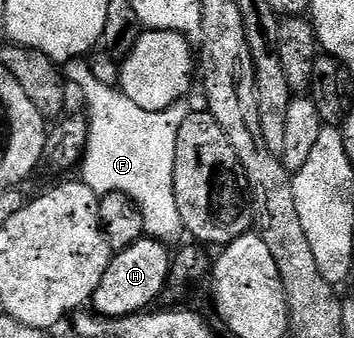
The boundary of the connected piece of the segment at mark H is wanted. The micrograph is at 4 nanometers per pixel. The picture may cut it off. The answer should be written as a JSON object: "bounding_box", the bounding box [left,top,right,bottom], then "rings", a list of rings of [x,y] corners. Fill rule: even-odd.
{"bounding_box":[92,238,172,316],"rings":[[[143,238],[130,244],[127,248],[115,251],[110,257],[108,270],[104,270],[104,278],[100,278],[100,286],[96,286],[92,301],[93,311],[100,316],[133,316],[149,309],[150,304],[167,287],[170,279],[172,252],[169,252],[158,240]]]}

